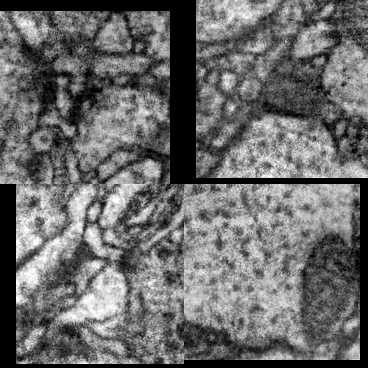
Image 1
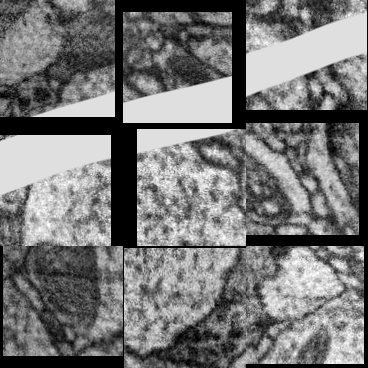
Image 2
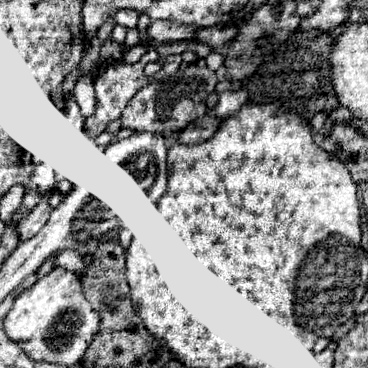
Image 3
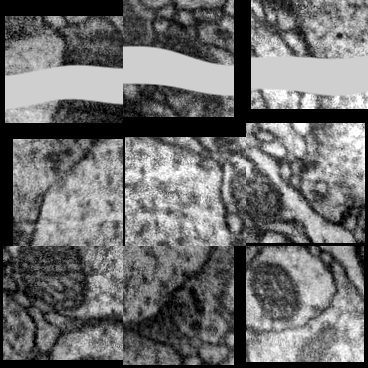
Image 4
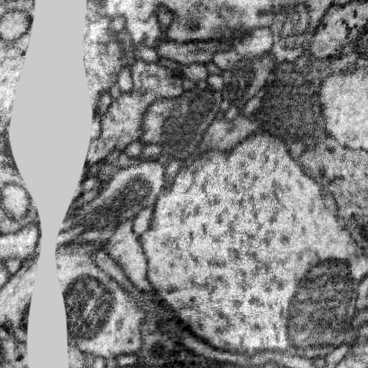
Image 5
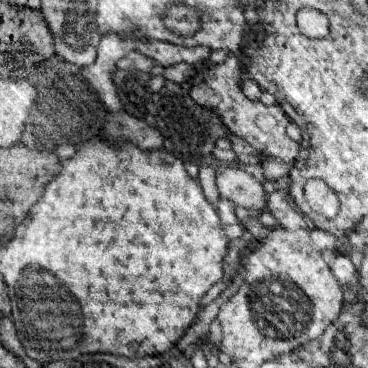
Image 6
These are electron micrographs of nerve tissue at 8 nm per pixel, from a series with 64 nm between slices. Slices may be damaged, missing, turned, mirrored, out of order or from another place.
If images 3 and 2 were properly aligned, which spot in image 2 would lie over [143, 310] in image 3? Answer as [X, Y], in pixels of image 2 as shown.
[216, 288]

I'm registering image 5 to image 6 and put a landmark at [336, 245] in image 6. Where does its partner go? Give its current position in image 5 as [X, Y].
[10, 247]

